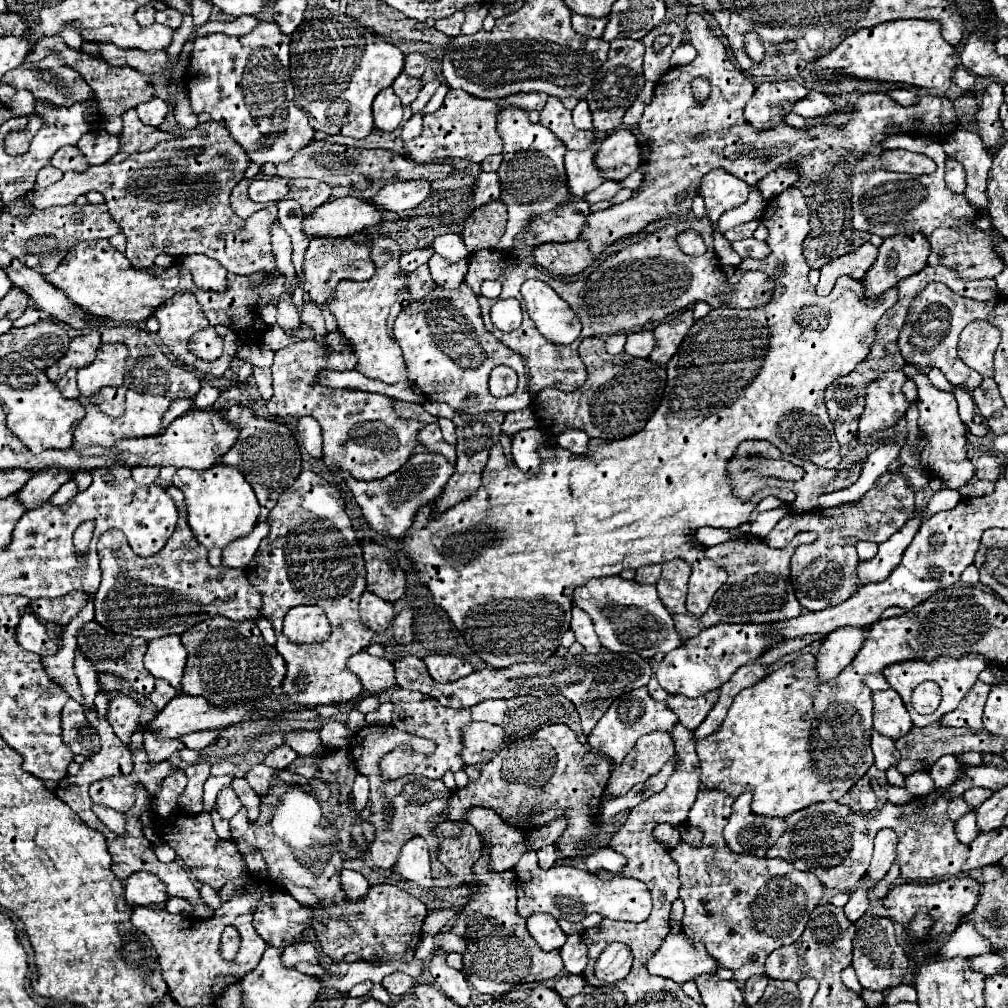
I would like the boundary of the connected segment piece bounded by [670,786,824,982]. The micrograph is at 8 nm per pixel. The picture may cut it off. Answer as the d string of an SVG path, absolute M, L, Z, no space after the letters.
M700 786L688 822L704 830L702 846L692 848L680 842L670 850L670 856L680 868L680 900L686 906L682 932L690 940L702 942L722 968L734 972L734 980L744 982L750 976L764 974L770 952L794 944L802 936L810 912L824 896L824 886L812 872L800 872L786 860L764 860L730 852L722 830L732 804L730 794Z

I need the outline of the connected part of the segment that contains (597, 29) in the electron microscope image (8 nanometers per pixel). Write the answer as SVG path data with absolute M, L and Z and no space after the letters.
M572 14L572 26L578 34L582 36L590 36L590 38L600 38L602 32L604 32L604 26L606 26L608 18L602 18L602 20L594 20L594 18L588 18L588 16L578 16L578 14Z

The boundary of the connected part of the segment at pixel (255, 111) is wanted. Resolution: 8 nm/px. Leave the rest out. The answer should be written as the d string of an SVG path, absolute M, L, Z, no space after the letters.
M260 22L244 36L198 38L190 54L186 86L194 114L208 112L212 120L224 122L232 138L258 164L288 162L314 138L308 114L294 104L288 46L290 36L282 34L276 22Z

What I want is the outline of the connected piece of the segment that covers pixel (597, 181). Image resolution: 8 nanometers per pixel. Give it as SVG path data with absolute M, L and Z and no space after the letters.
M596 138L588 150L582 150L582 152L570 150L564 156L568 192L574 198L582 198L584 194L598 188L604 182L604 178L600 176L600 170L594 164L594 154L598 150L598 144L600 144L600 140Z

